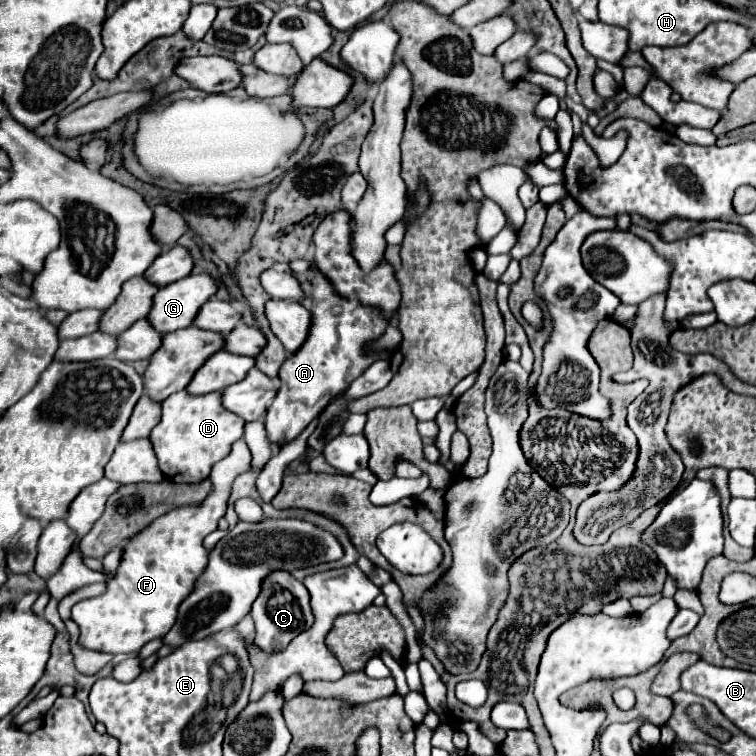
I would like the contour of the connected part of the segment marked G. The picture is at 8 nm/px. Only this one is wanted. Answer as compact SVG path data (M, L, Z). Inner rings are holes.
M193 273L165 285L153 297L153 311L147 319L155 331L173 333L193 323L201 305L217 291L217 283L207 273Z

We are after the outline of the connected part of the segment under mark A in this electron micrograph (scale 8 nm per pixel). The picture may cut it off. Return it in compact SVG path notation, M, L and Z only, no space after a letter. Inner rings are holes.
M313 271L311 279L311 313L313 323L303 347L297 349L291 357L283 361L279 367L281 389L275 395L267 411L267 437L271 443L287 443L295 439L313 417L317 417L323 407L329 403L333 395L347 389L353 379L363 375L363 371L379 357L365 357L363 343L377 339L385 333L387 323L381 319L381 311L377 307L361 307L361 303L353 303L351 299L341 299L333 287L329 287L329 279L321 275L321 271Z

